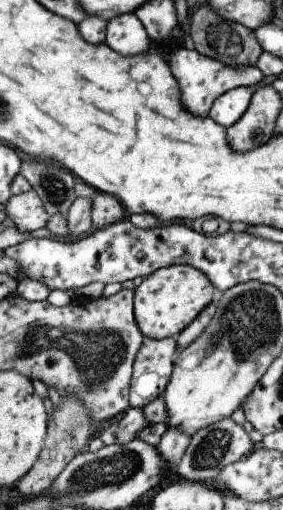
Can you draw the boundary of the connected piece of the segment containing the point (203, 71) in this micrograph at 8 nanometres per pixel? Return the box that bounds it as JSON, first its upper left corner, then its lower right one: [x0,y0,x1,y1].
[167,47,264,116]

